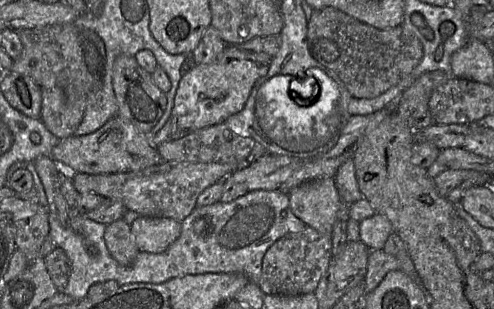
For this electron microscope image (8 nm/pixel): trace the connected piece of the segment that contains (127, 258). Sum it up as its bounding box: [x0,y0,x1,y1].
[104,218,140,266]

